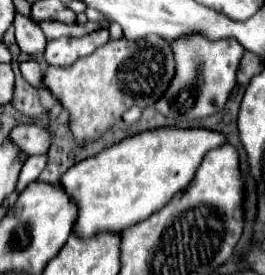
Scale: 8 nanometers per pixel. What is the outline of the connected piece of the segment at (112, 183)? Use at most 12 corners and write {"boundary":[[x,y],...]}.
{"boundary":[[162,127],[60,179],[74,235],[120,233],[160,211],[226,135]]}

